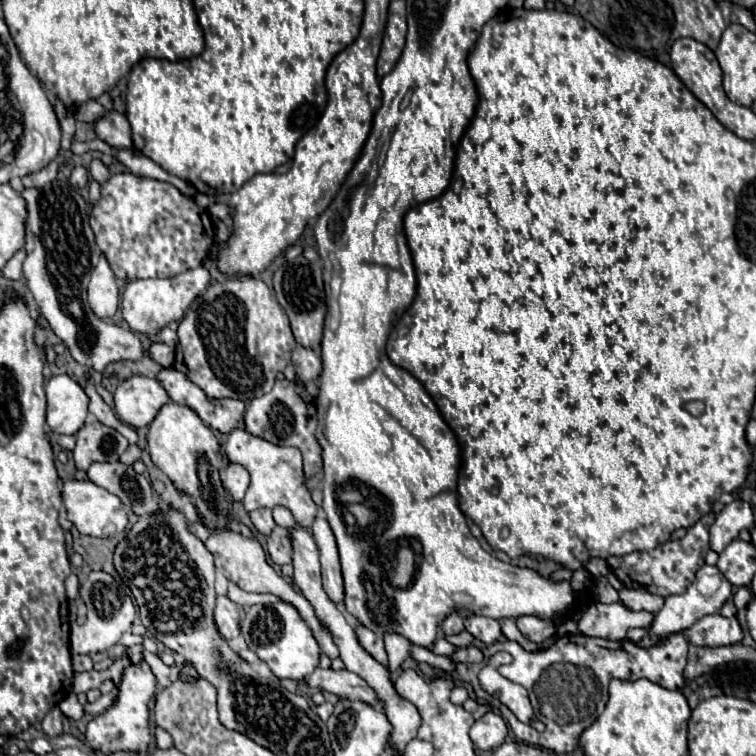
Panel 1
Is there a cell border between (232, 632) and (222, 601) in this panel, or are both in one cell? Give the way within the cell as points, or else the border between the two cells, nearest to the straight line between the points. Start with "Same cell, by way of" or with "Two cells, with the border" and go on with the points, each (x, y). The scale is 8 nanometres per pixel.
Same cell, by way of (224, 614)

